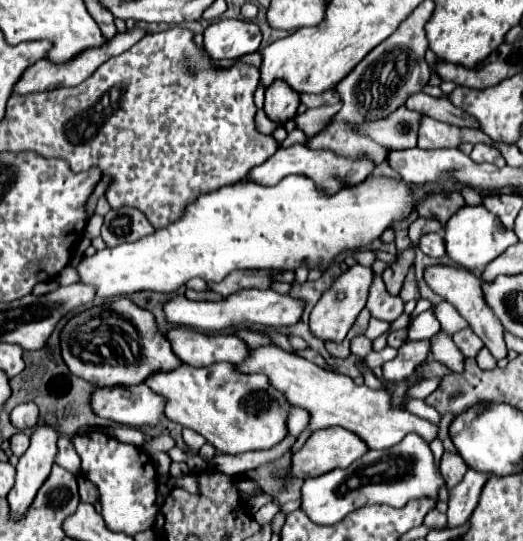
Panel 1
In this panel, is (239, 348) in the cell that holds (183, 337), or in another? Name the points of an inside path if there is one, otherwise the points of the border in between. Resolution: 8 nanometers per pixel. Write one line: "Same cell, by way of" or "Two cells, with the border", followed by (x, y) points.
Same cell, by way of (213, 342)

